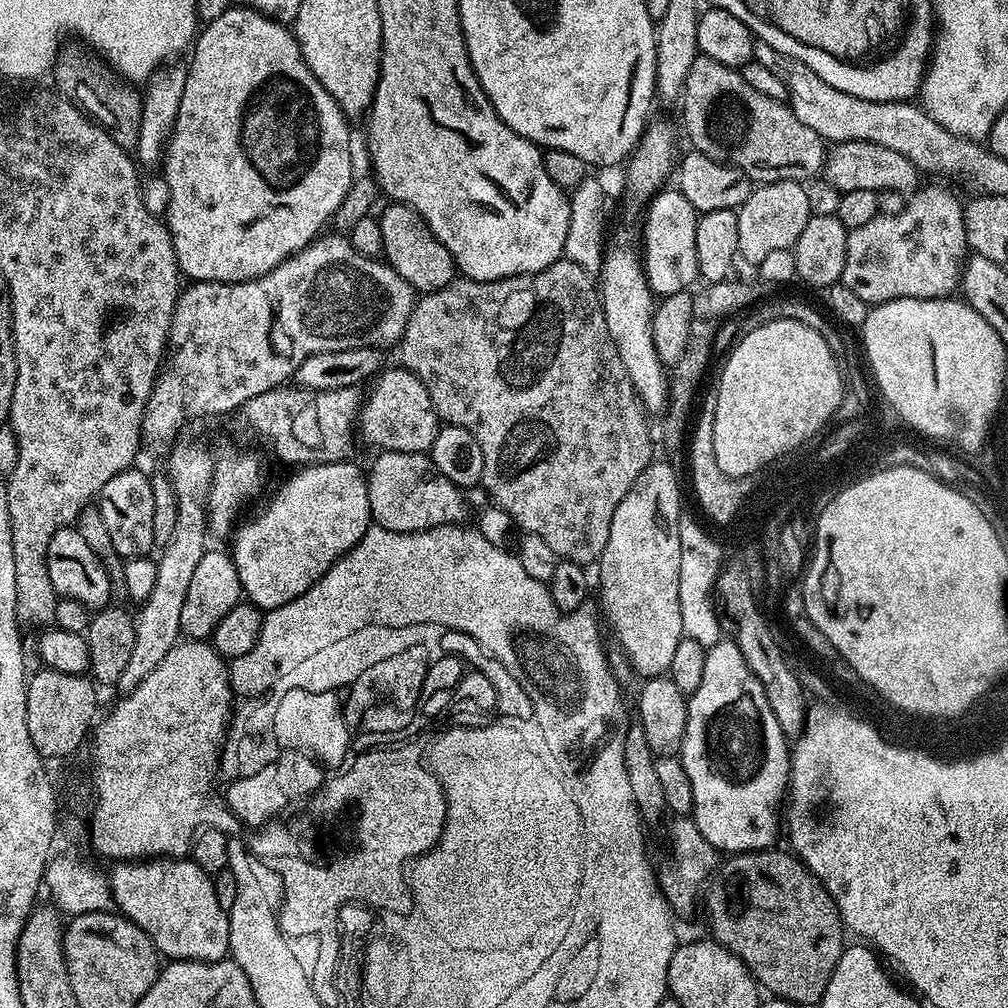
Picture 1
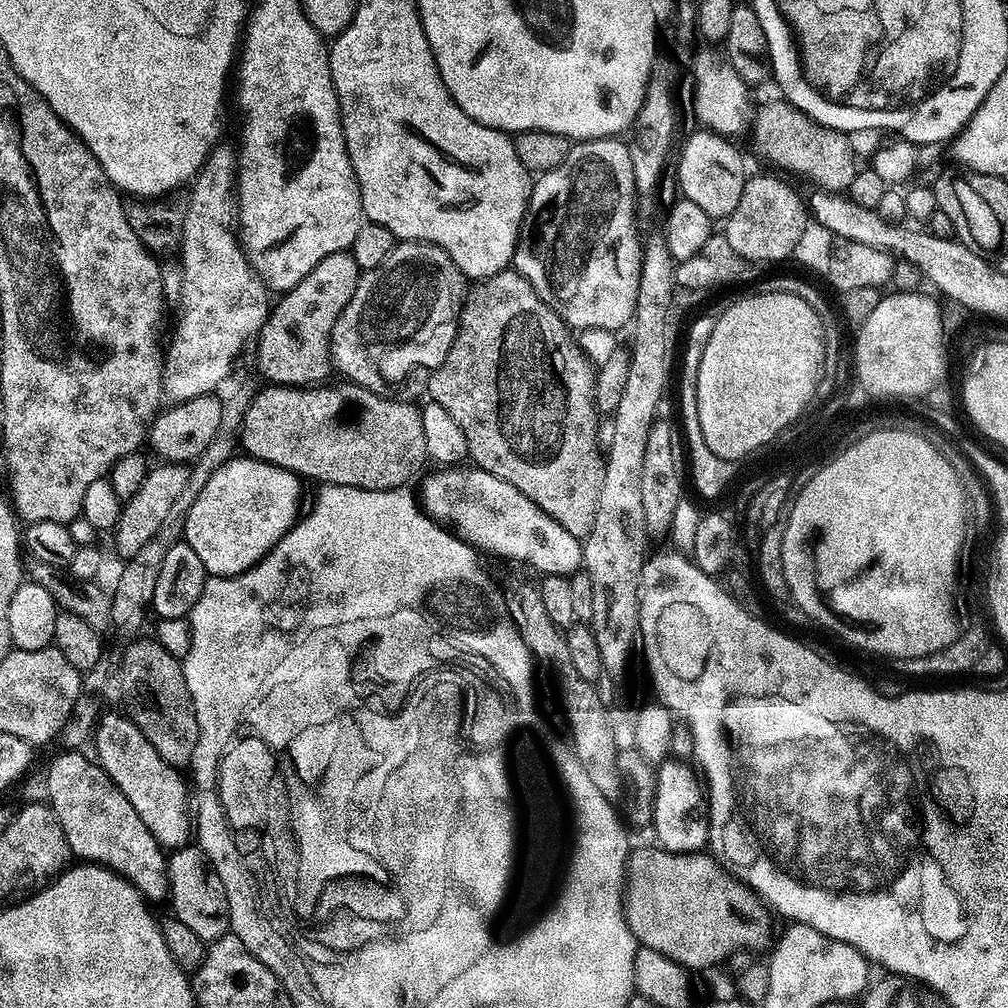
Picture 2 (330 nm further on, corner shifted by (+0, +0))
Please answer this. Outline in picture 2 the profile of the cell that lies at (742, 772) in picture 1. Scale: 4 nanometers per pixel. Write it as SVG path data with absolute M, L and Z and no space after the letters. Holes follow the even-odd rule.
M669 758L656 768L656 801L651 827L656 828L659 847L667 852L699 852L708 844L710 816L706 811L706 792L697 769L689 764L680 758Z

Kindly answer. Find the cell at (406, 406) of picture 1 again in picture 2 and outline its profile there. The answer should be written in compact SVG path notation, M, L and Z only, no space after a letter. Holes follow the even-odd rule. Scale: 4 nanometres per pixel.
M351 382L328 383L319 386L261 387L241 426L243 451L248 451L245 453L251 459L270 462L295 472L305 481L320 480L321 485L337 484L366 490L405 487L408 479L428 460L420 408L404 400L391 400L388 394L371 392Z

